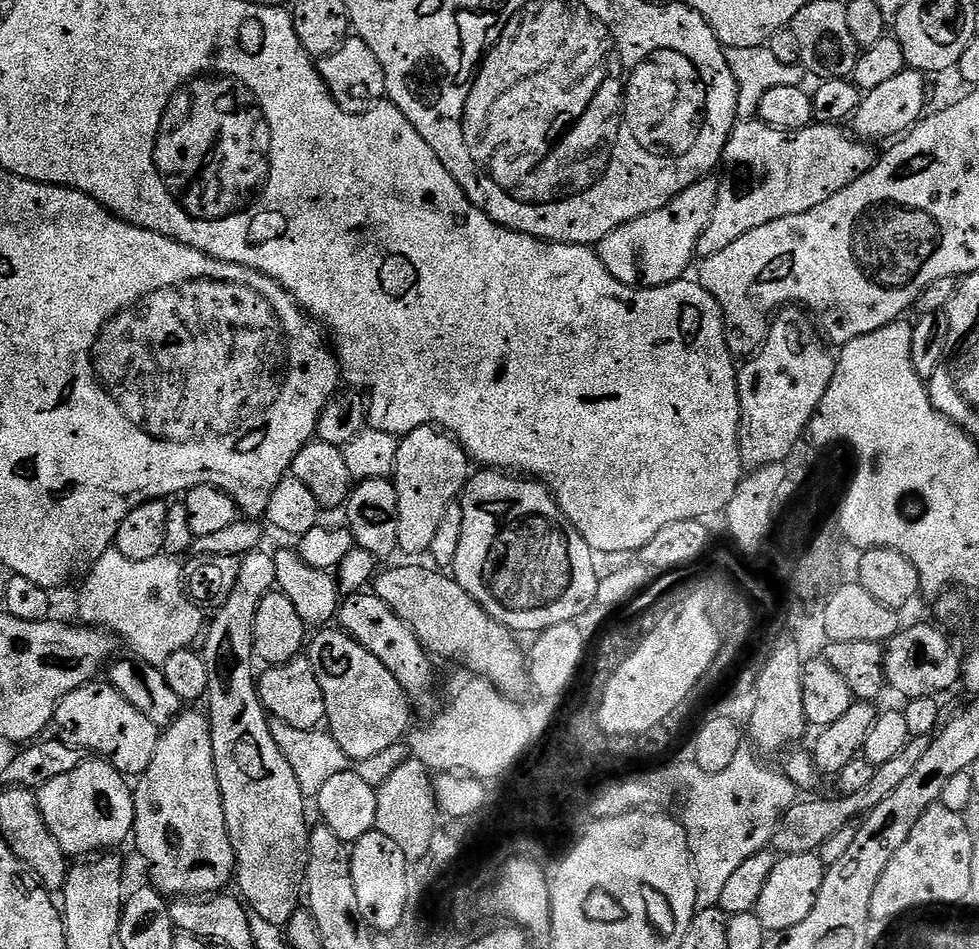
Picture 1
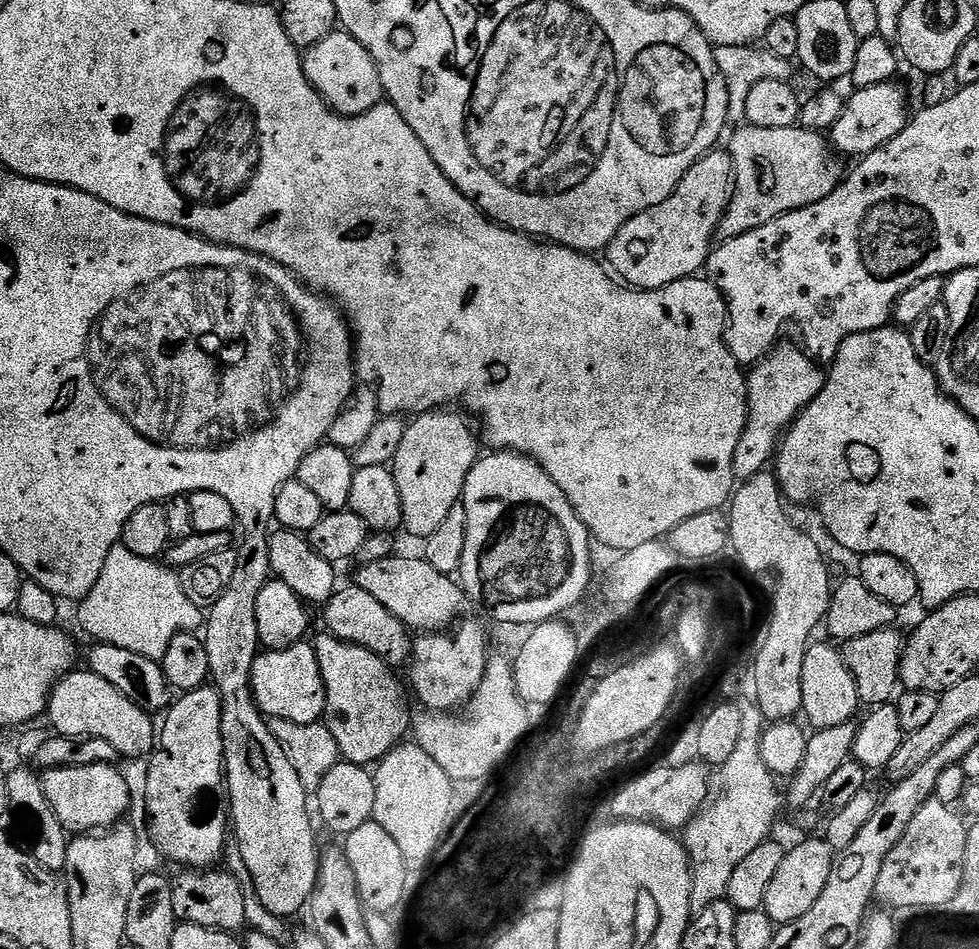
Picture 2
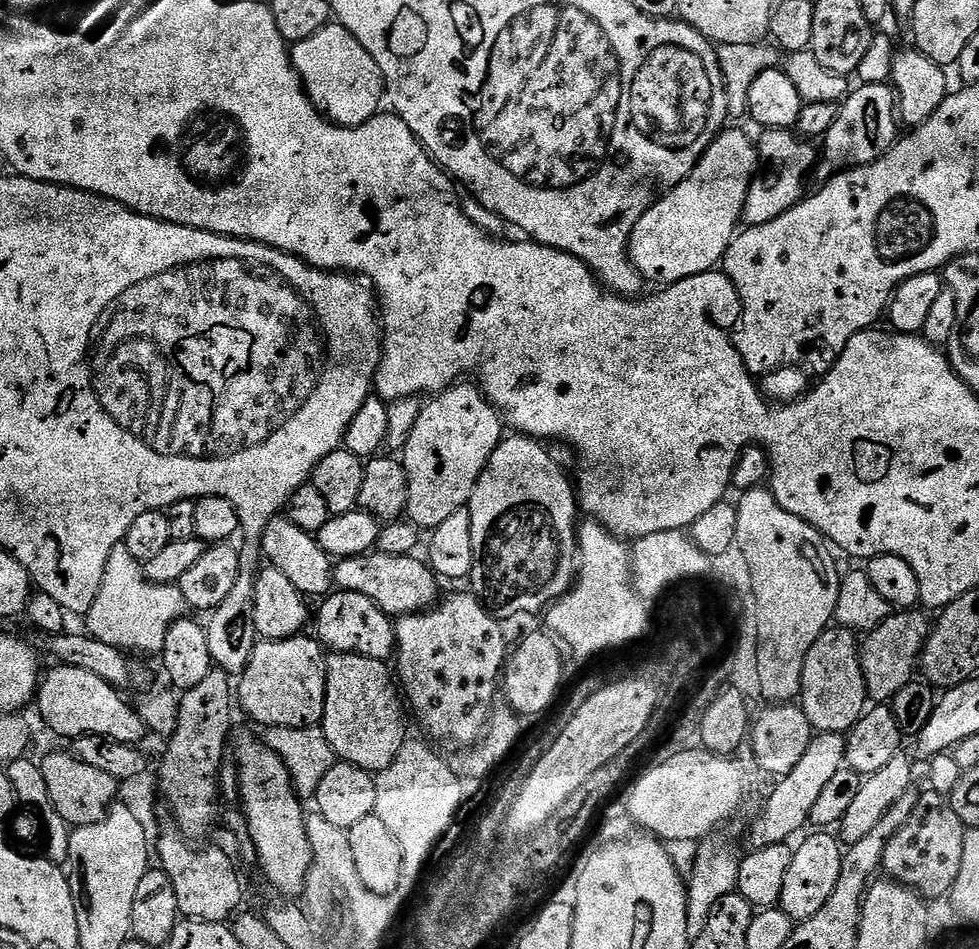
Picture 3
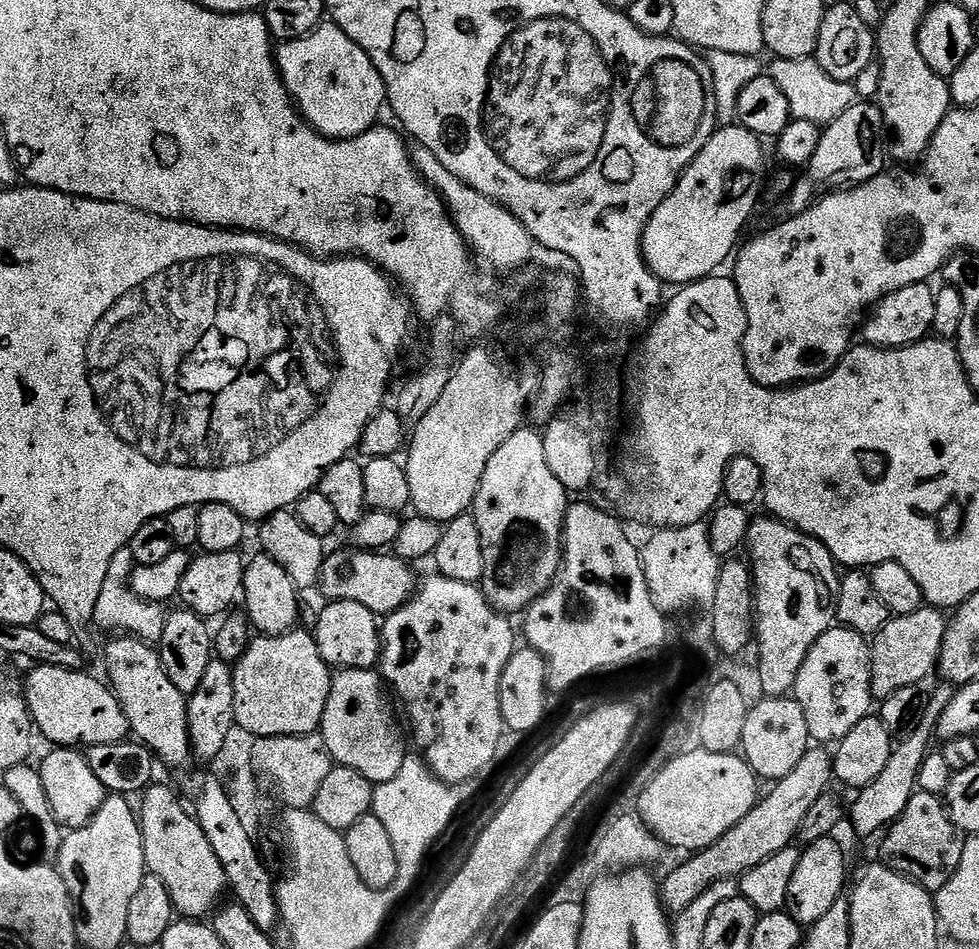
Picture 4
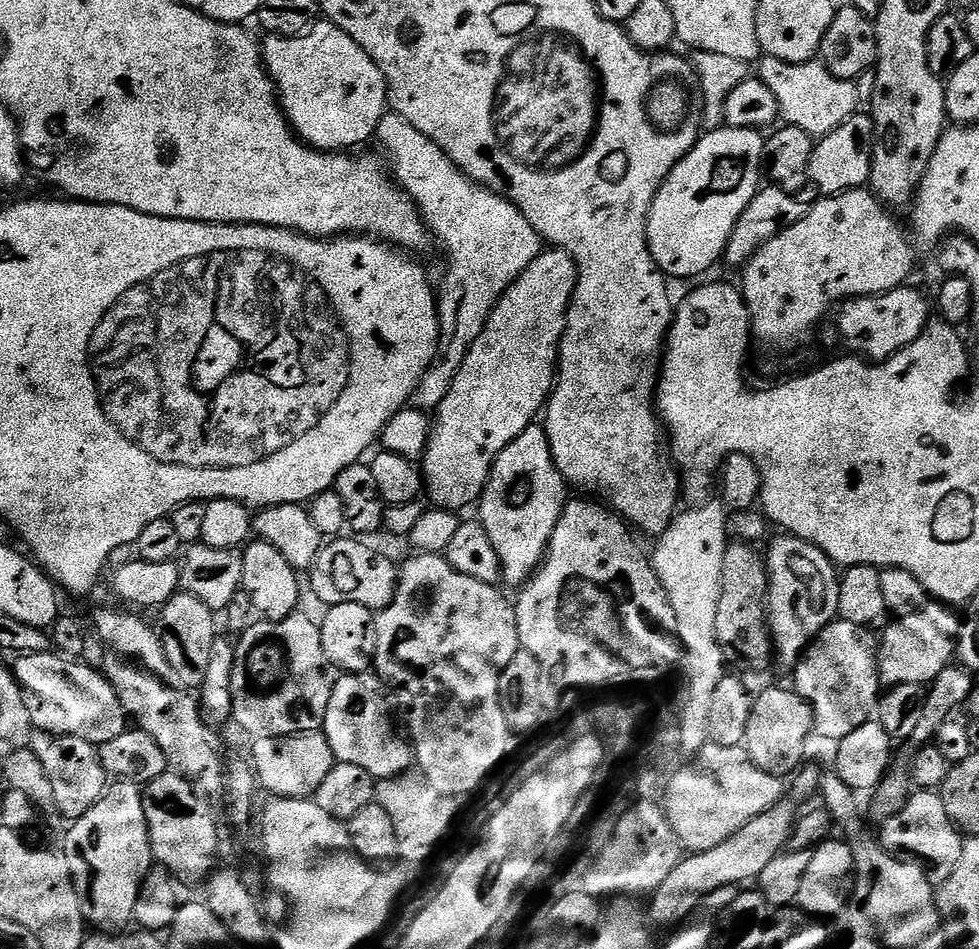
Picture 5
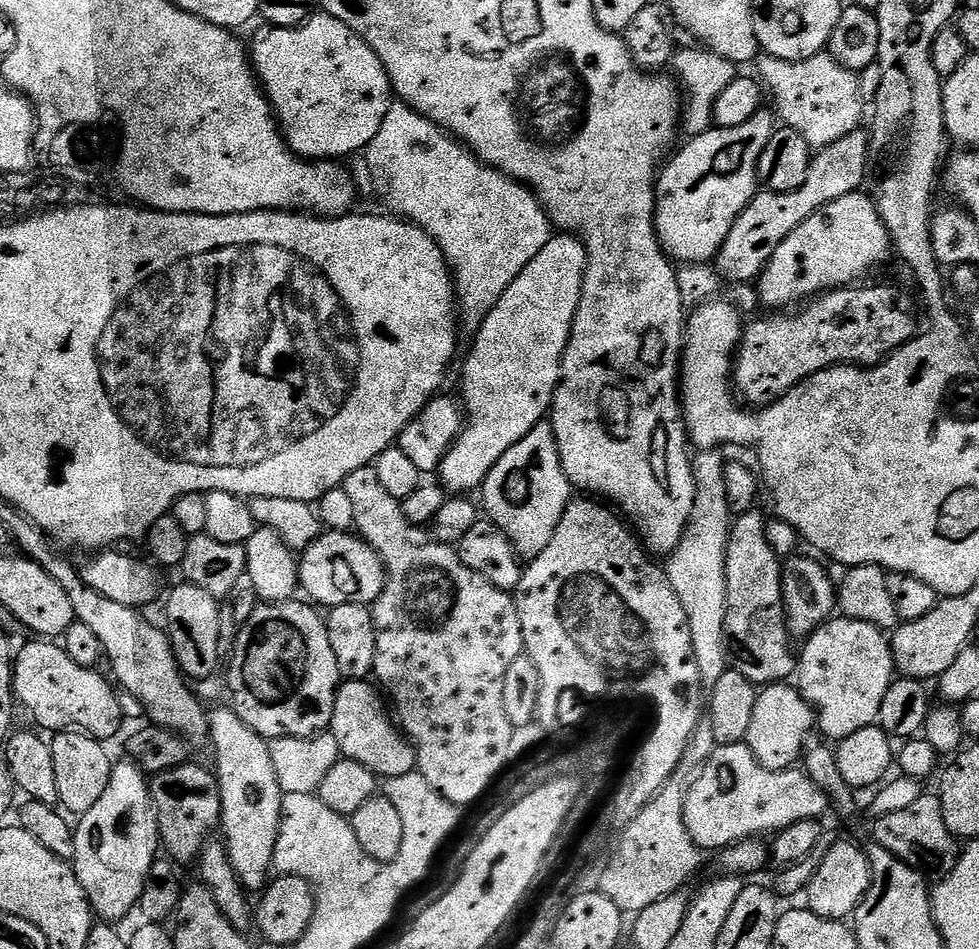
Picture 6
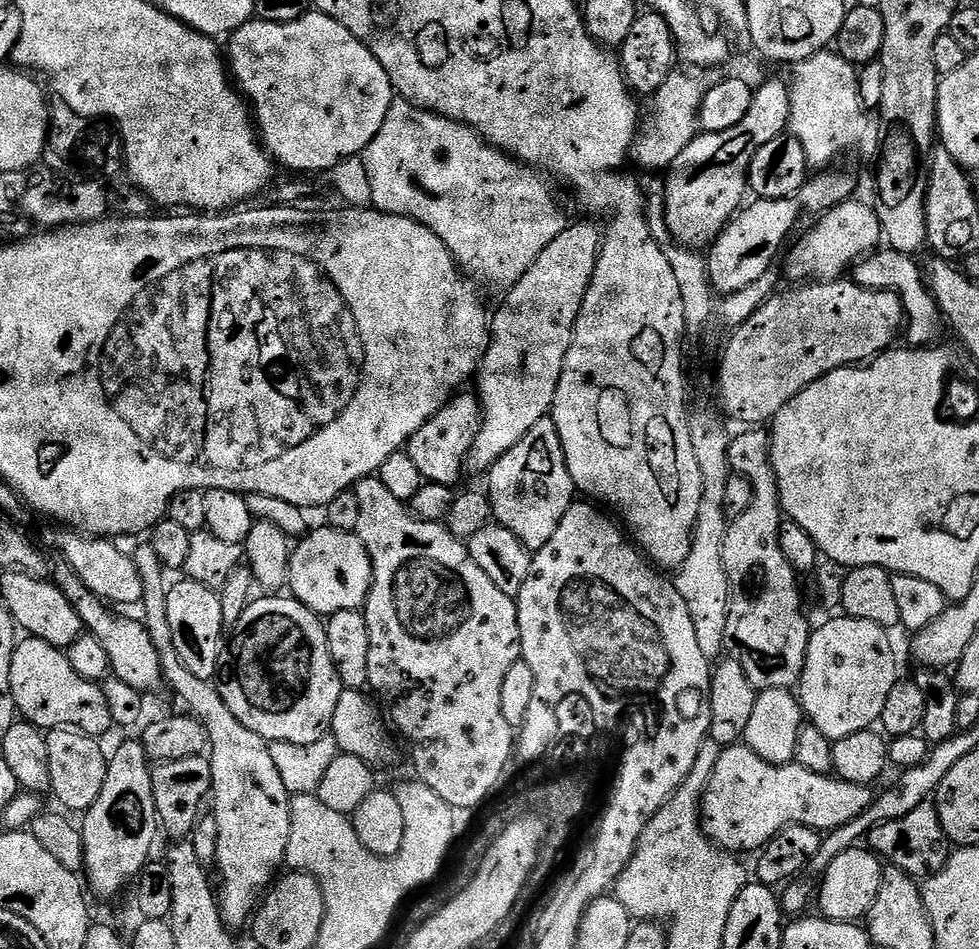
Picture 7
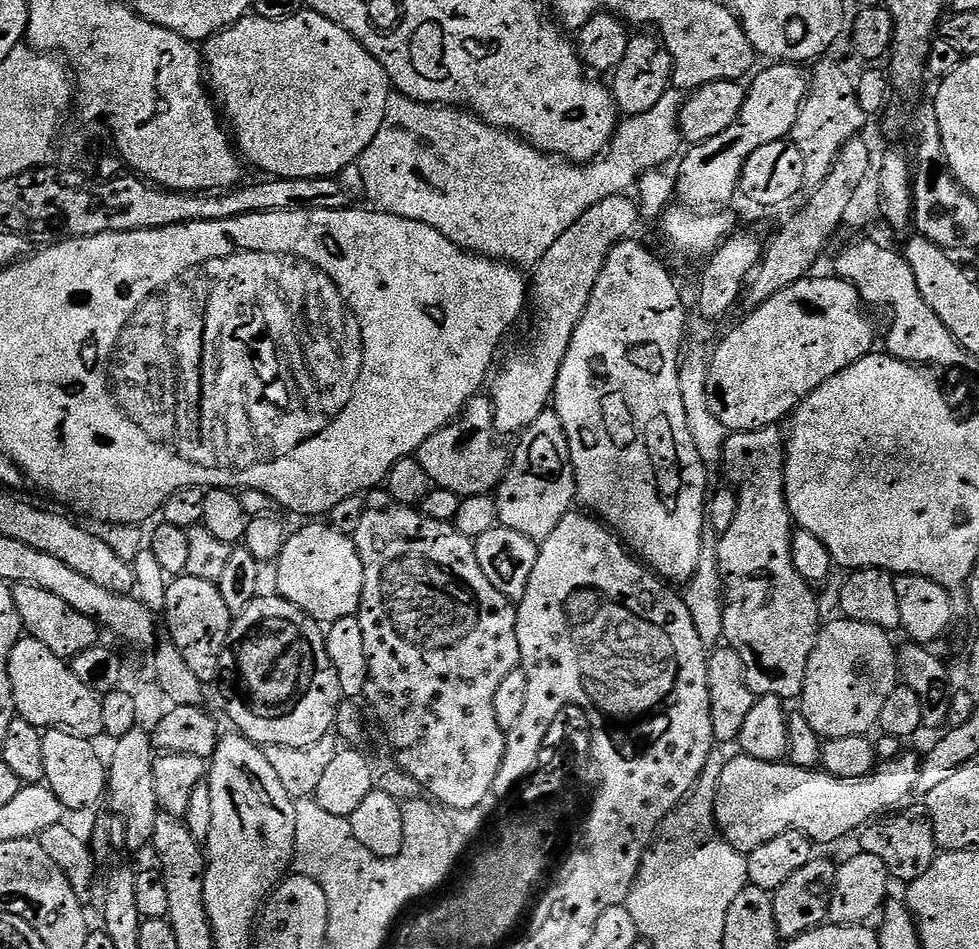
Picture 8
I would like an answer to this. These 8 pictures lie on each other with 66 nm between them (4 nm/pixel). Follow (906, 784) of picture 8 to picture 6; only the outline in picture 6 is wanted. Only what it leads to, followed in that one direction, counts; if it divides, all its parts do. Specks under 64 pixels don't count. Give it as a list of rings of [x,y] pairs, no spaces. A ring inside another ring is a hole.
[[[746,743],[722,744],[712,751],[711,760],[707,761],[707,763],[701,767],[699,776],[696,777],[693,784],[689,784],[688,786],[684,798],[684,821],[686,822],[686,830],[690,835],[692,835],[693,840],[696,841],[696,844],[700,849],[708,850],[708,848],[716,848],[715,850],[723,850],[731,848],[734,844],[740,844],[744,840],[763,837],[763,832],[768,832],[767,834],[775,834],[779,832],[780,829],[786,827],[788,824],[793,824],[794,822],[802,822],[803,820],[820,820],[821,817],[823,817],[823,812],[826,810],[829,811],[829,808],[828,795],[826,795],[818,786],[814,786],[814,782],[809,778],[807,772],[803,770],[793,770],[792,768],[778,770],[777,772],[774,770],[768,770],[759,764],[758,759],[754,756]]]

